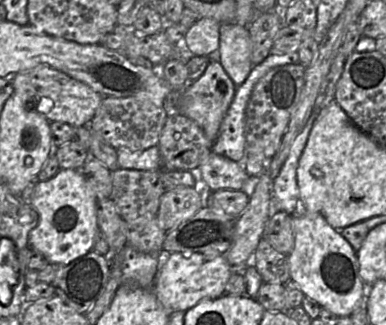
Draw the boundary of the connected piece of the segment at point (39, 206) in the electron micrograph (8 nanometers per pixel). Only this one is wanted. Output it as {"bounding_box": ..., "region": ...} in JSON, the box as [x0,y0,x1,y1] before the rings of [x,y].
{"bounding_box":[29,169,98,266],"region":[[[60,169],[51,179],[37,184],[30,204],[38,214],[38,225],[29,233],[29,245],[55,266],[65,266],[93,250],[98,231],[96,198],[80,170]]]}

